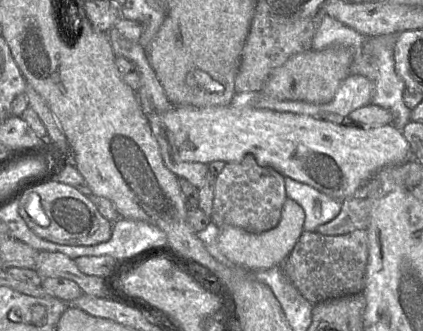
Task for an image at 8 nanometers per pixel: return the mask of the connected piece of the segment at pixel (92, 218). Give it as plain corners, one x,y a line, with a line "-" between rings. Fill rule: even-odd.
57,180
28,190
19,202
19,214
28,227
48,241
71,246
92,246
107,242
112,223
104,218
90,198

